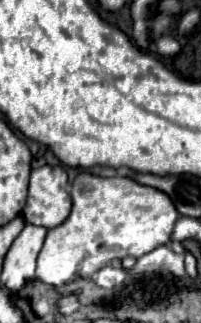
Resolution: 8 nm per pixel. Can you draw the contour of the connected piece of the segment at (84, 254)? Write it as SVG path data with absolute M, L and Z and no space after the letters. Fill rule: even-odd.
M80 173L72 183L70 217L48 231L44 247L38 255L36 279L46 285L64 285L78 277L88 277L112 259L126 255L140 259L142 255L172 243L178 211L170 197L160 189L148 187L130 175L114 175L100 179L92 173Z

